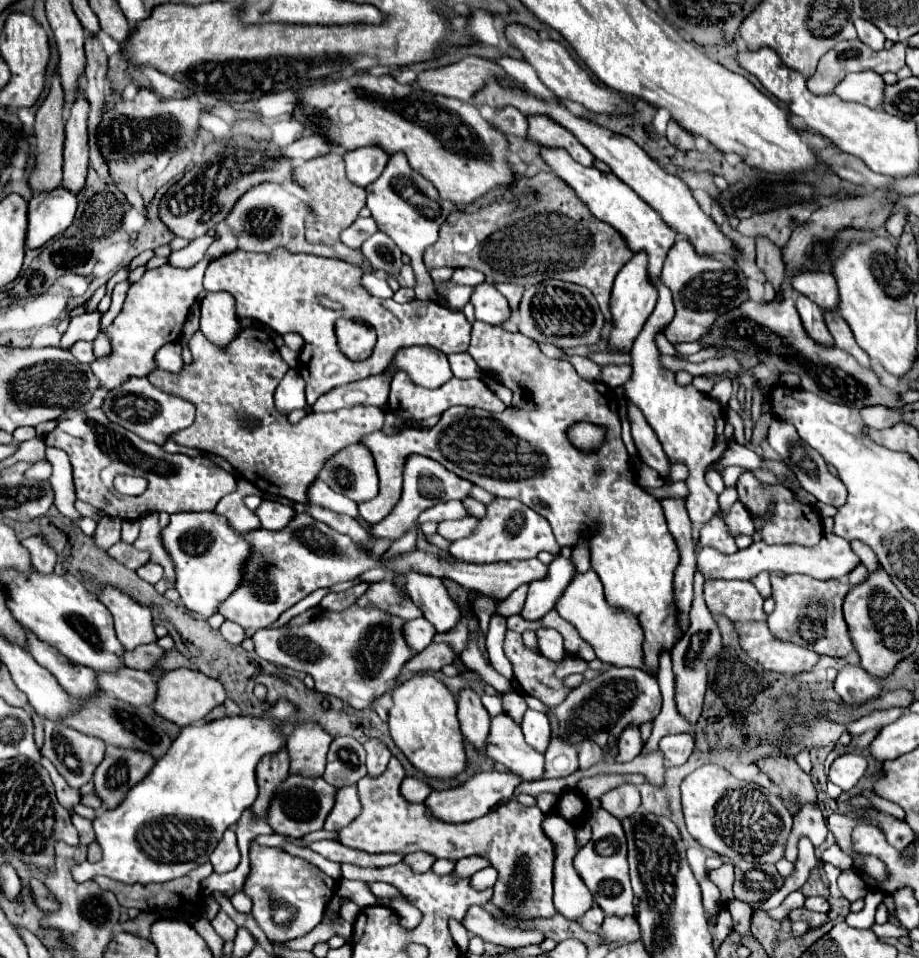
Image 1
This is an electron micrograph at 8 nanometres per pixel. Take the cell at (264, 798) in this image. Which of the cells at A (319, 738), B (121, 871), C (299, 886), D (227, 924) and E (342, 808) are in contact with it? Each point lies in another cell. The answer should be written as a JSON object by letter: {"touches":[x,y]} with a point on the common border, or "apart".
{"A":{"touches":[288,759]},"B":{"touches":[255,773]},"C":"apart","D":"apart","E":"apart"}

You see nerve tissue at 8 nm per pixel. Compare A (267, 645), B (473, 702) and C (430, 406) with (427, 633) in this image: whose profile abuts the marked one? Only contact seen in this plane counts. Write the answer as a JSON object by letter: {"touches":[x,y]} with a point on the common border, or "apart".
{"A":{"touches":[405,639]},"B":"apart","C":"apart"}

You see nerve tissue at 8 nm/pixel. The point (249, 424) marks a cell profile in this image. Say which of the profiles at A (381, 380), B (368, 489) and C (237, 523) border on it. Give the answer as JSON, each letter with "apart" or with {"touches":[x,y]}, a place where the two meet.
{"A":{"touches":[348,408]},"B":{"touches":[334,454]},"C":{"touches":[251,482]}}

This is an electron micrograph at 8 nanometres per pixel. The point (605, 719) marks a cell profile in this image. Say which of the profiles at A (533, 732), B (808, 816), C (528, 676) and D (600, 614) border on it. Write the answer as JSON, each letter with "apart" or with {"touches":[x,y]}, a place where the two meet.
{"A":{"touches":[536,710]},"B":"apart","C":{"touches":[543,702]},"D":{"touches":[629,666]}}

